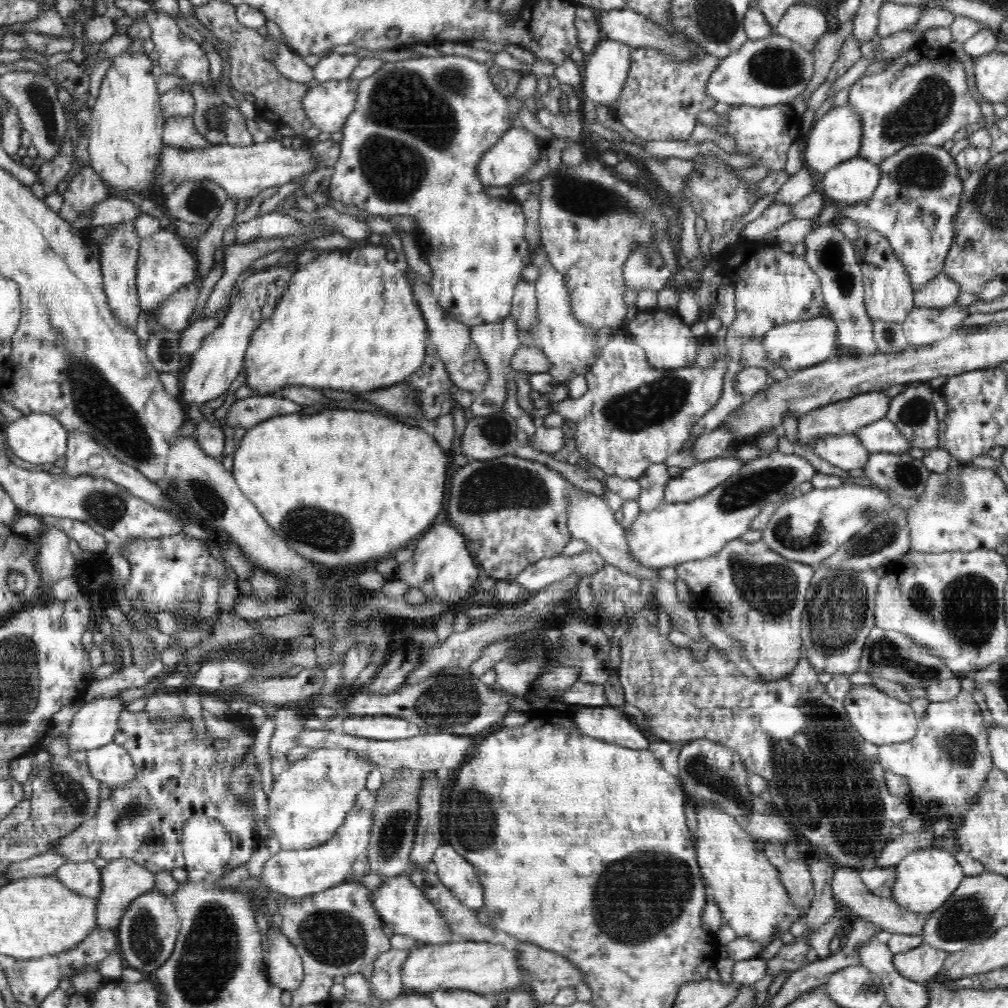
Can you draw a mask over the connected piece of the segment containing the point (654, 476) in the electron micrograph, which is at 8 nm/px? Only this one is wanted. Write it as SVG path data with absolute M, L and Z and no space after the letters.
M650 464L636 481L640 484L642 492L639 494L638 503L642 513L649 513L655 509L664 499L664 491L667 482L671 479L667 465Z

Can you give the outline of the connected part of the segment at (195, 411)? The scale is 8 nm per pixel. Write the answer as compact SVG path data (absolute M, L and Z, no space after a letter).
M189 406L186 408L186 413L188 418L196 423L195 436L204 453L220 460L224 452L225 439L222 428L206 421L198 406Z

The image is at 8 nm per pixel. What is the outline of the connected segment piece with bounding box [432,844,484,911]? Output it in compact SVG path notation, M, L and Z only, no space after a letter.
M450 844L441 845L437 848L433 856L432 865L437 869L436 874L440 882L450 889L460 902L463 902L464 905L475 911L484 908L484 887L482 887L474 866L460 854L456 853Z

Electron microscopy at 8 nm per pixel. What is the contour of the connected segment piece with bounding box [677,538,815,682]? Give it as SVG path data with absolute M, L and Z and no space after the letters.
M736 538L724 544L724 546L715 556L689 561L677 566L677 576L680 577L681 580L684 580L686 584L688 584L693 605L712 612L720 621L722 630L724 630L733 639L736 639L740 642L743 647L743 653L745 657L750 662L750 664L754 666L756 672L758 672L759 676L761 677L762 682L783 679L785 676L788 676L792 670L794 670L794 667L798 664L798 661L801 660L804 650L801 638L801 628L804 626L803 614L807 606L810 582L812 581L814 574L814 566L802 564L802 562L793 562L792 560L783 558L780 554L777 554L774 552L774 550L770 549L770 547L766 545L766 542L764 542L764 539L759 540L758 542L749 543L742 540L741 538Z

